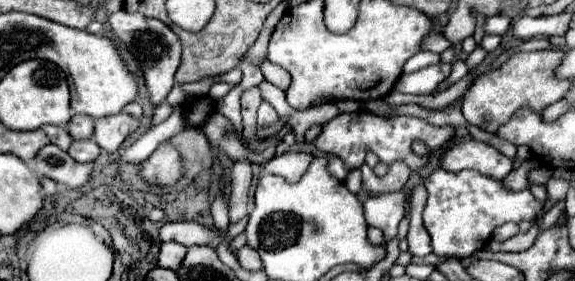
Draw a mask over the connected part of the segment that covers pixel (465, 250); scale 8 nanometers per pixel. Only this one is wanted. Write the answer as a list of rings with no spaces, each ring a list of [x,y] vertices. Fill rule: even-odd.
[[[437,169],[425,179],[425,189],[429,197],[423,211],[423,225],[431,235],[431,247],[435,255],[459,259],[469,257],[473,251],[483,249],[489,243],[495,227],[503,223],[535,221],[543,213],[543,203],[537,201],[529,189],[513,191],[503,181],[491,179],[471,169],[461,173]]]

